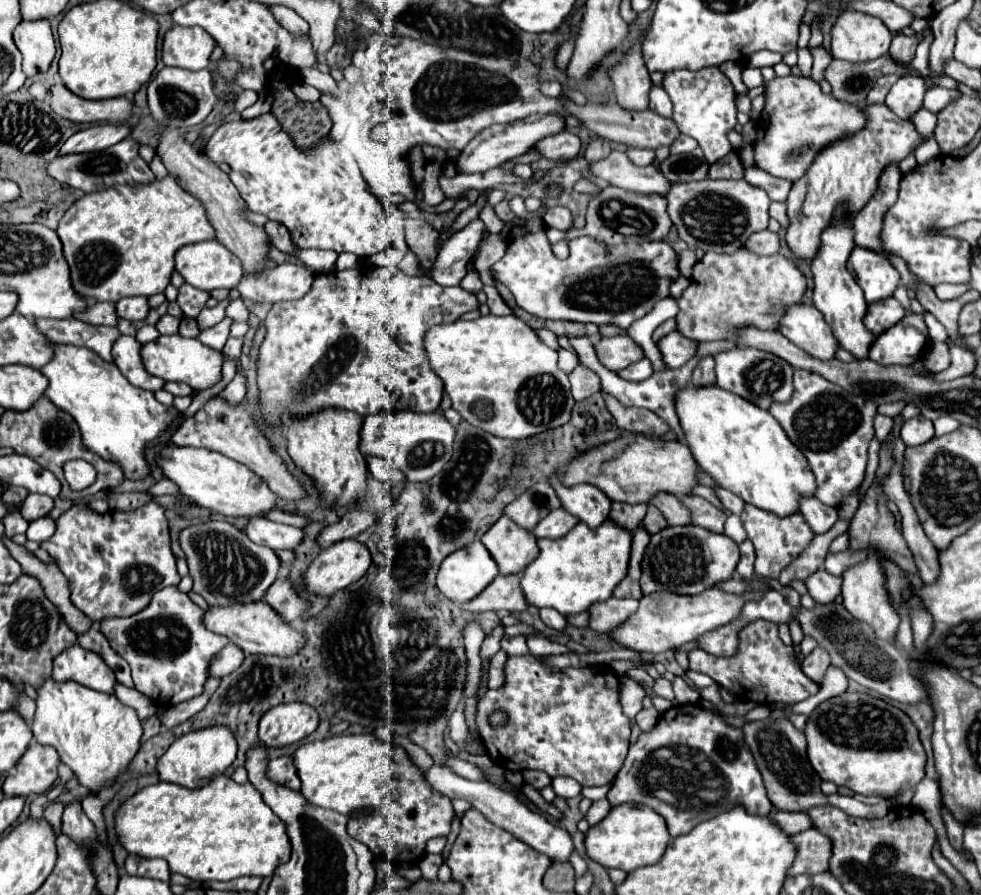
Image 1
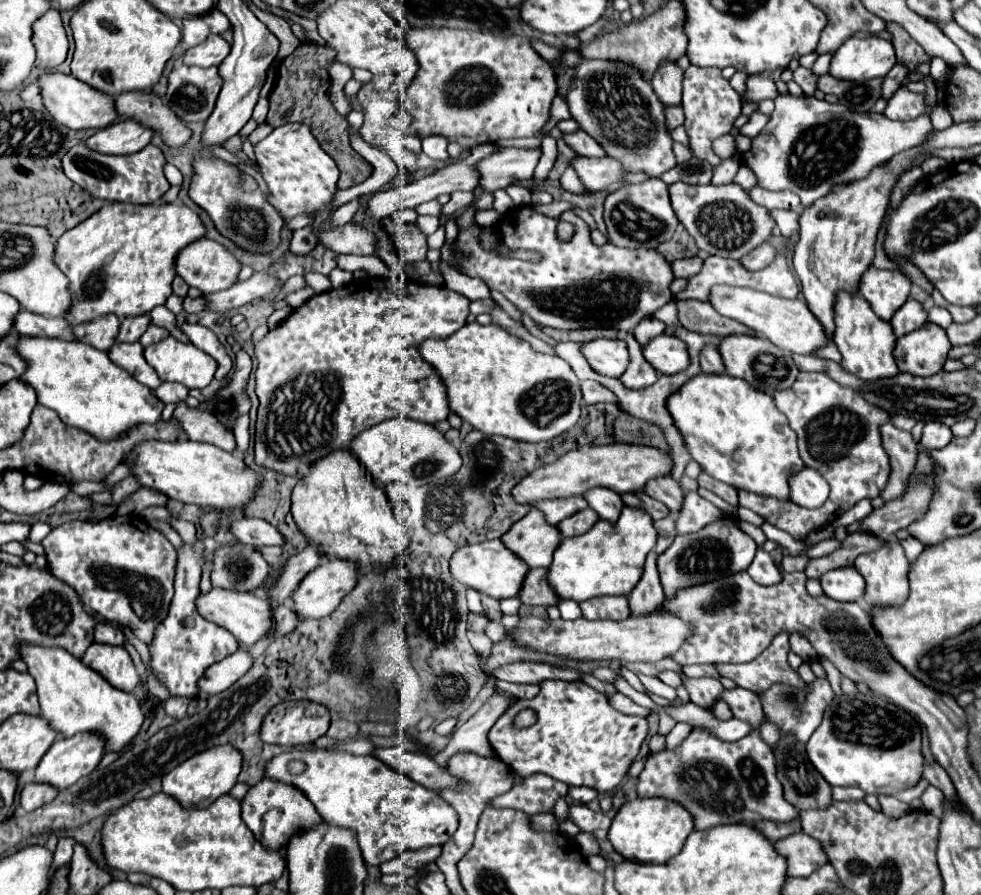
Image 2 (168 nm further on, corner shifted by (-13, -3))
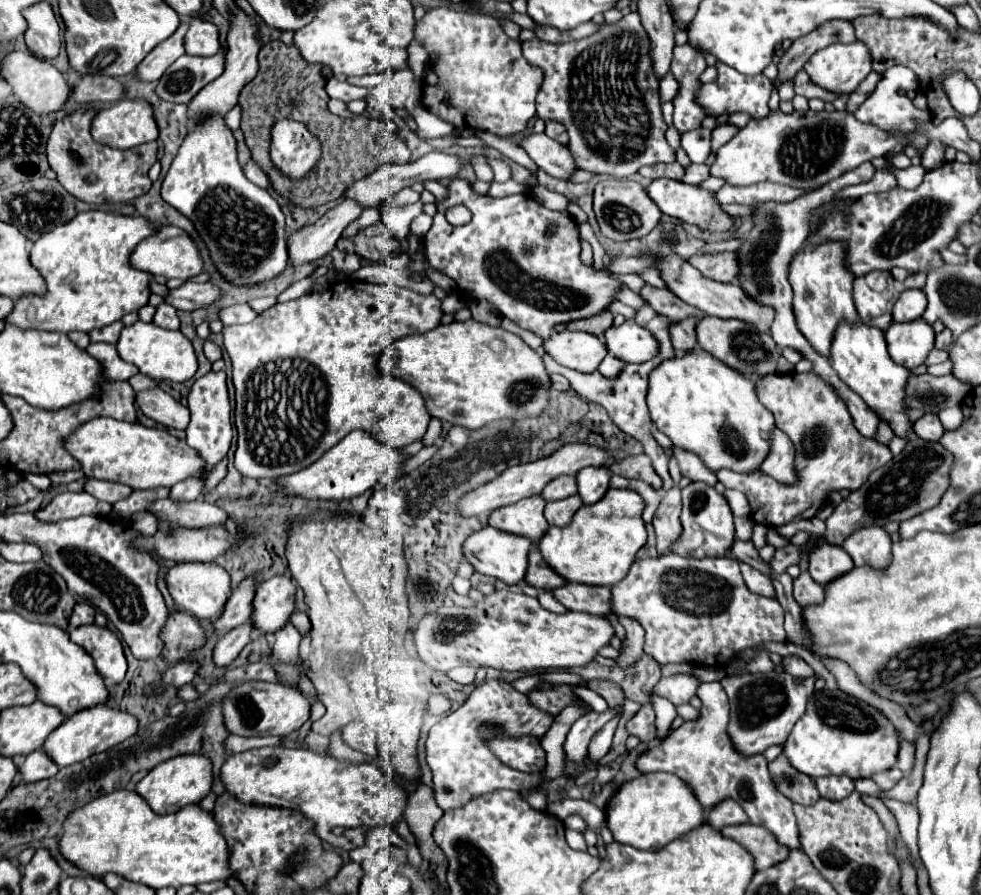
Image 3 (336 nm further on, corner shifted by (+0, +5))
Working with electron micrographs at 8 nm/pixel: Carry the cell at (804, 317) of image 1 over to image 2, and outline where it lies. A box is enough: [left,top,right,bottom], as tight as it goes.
[708,285,830,355]

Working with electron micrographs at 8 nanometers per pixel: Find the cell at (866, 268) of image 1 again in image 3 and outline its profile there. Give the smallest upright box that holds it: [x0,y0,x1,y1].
[853,271,899,329]

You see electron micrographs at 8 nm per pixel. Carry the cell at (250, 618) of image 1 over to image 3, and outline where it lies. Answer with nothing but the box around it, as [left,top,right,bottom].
[167,563,233,621]

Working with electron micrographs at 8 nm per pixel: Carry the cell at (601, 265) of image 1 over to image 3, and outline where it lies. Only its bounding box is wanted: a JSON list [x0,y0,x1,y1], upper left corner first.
[423,177,623,339]

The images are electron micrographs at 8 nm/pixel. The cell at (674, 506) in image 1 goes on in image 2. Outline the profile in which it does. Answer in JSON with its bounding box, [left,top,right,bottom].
[644,477,684,513]

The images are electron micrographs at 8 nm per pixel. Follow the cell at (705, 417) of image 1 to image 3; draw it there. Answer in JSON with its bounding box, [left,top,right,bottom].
[647,347,775,475]

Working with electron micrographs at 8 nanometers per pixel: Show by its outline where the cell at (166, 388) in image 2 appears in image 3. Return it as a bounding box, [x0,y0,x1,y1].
[129,373,157,393]

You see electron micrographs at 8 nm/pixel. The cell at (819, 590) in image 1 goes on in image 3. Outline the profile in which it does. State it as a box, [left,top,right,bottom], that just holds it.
[809,543,853,587]

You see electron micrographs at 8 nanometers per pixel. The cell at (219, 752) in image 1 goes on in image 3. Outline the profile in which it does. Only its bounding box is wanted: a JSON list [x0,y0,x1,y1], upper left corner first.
[135,753,213,813]

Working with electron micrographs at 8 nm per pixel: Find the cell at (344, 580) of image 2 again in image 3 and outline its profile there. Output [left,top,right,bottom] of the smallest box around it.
[251,575,297,633]

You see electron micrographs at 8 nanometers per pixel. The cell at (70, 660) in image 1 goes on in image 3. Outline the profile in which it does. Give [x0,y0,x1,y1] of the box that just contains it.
[71,625,127,683]

